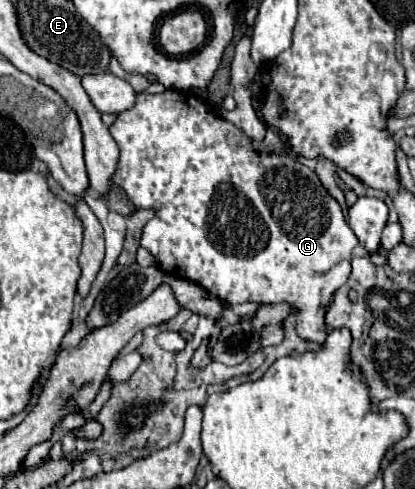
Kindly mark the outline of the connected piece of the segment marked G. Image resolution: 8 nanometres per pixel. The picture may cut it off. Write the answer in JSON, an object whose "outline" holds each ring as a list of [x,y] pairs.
{"outline":[[[165,89],[163,93],[155,93],[155,95],[145,93],[145,91],[139,93],[135,107],[131,111],[125,111],[123,115],[117,115],[117,121],[109,127],[109,131],[111,131],[111,135],[117,141],[119,151],[121,151],[119,167],[113,175],[113,183],[119,185],[127,193],[127,197],[135,203],[135,207],[155,211],[155,217],[151,221],[147,221],[147,225],[143,229],[141,247],[145,247],[155,257],[155,263],[163,273],[193,281],[193,283],[205,287],[209,293],[217,295],[219,299],[225,299],[231,305],[247,303],[247,301],[271,303],[271,305],[287,303],[291,307],[289,317],[295,323],[297,335],[305,341],[311,341],[311,343],[319,343],[319,345],[325,343],[325,339],[327,339],[325,319],[323,319],[325,309],[327,309],[333,293],[341,285],[345,285],[345,281],[349,279],[351,255],[353,255],[353,249],[357,247],[357,239],[355,239],[353,231],[349,229],[347,221],[343,219],[343,211],[341,211],[339,203],[327,195],[327,191],[321,185],[315,171],[311,171],[309,167],[301,165],[297,159],[291,159],[291,157],[257,153],[251,145],[251,139],[243,133],[243,129],[235,127],[231,121],[225,121],[221,115],[217,115],[207,103],[203,103],[195,95],[185,93],[185,91],[175,91],[175,89]]]}

